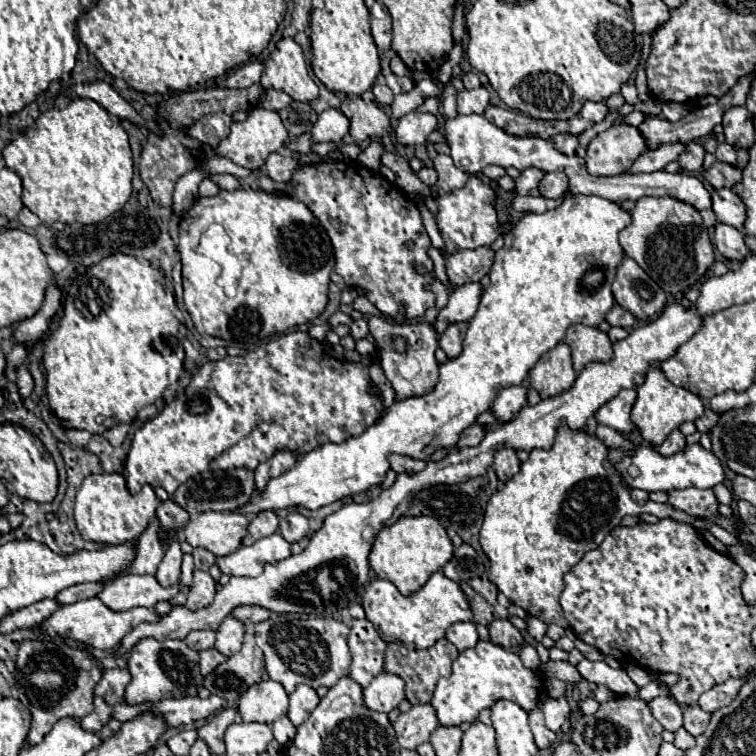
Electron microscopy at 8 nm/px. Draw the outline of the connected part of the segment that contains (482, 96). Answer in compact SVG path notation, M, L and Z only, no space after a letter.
M484 87L478 89L464 89L460 93L456 93L456 101L458 101L458 113L462 115L472 115L472 113L484 113L484 109L490 103L490 95Z

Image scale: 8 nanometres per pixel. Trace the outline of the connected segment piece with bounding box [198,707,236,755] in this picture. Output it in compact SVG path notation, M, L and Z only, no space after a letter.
M226 707L198 729L198 737L208 743L212 753L218 753L218 755L224 753L224 731L228 729L228 725L234 723L234 717L236 717L236 709Z

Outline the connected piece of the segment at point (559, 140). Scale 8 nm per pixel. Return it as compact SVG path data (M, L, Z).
M560 133L552 139L552 143L556 143L556 149L564 155L574 155L576 147L578 147L578 137L576 135L568 135L568 133Z

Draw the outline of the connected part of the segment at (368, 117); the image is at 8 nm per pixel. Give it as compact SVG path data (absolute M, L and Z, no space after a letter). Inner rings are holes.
M348 97L340 111L350 121L350 137L356 143L366 139L378 139L390 129L390 117L378 103L364 103L360 97Z

